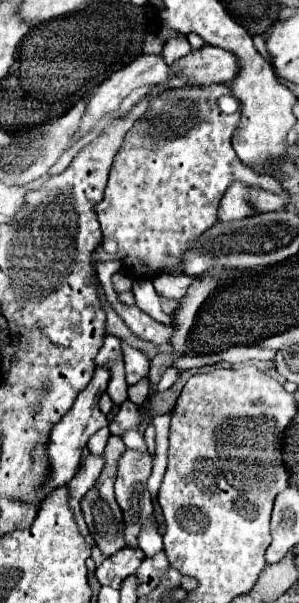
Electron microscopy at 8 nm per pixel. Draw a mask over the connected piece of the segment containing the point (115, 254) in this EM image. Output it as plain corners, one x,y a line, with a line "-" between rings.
227,85
181,87
165,91
149,101
147,113
125,135
123,147
113,159
105,195
101,203
95,205
103,236
101,245
93,255
95,261
119,259
125,267
129,267
135,279
149,279
165,265
179,265
181,255
189,249
189,243
217,223
221,197
233,181
252,178
252,185
275,194
282,193
283,187
278,179
271,175
258,175
238,159
231,147
231,137
237,129
241,113
221,113
217,105
221,95
231,95
231,89

